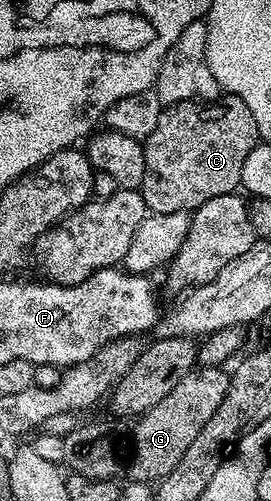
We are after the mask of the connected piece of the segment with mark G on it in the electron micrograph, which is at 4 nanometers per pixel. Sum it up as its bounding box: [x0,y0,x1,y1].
[129,367,230,485]

